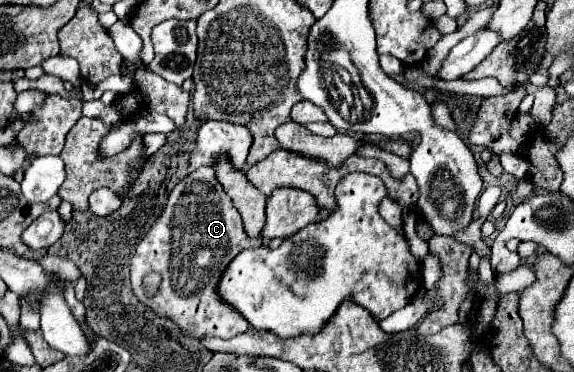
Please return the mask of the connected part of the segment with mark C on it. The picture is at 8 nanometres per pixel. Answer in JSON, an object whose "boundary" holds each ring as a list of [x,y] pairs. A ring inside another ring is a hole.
{"boundary":[[[199,167],[181,179],[169,193],[163,215],[151,231],[137,245],[131,259],[131,285],[135,297],[147,307],[155,309],[161,317],[173,319],[185,333],[193,337],[221,337],[231,339],[249,331],[249,323],[231,307],[219,303],[215,287],[221,271],[231,259],[249,247],[259,247],[263,239],[251,239],[243,231],[241,215],[233,207],[229,195],[223,191],[211,167]],[[149,273],[161,275],[161,285],[155,295],[147,295],[143,279]]]}

